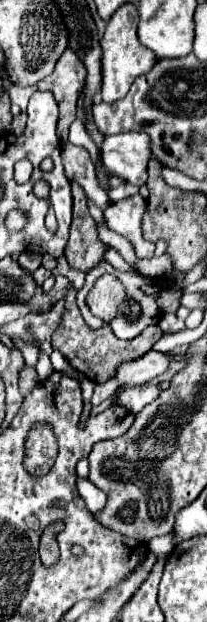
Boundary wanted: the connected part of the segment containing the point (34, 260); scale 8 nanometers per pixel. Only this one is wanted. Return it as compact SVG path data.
M21 255L19 257L19 265L23 265L25 267L25 271L35 271L39 265L41 265L41 255Z

